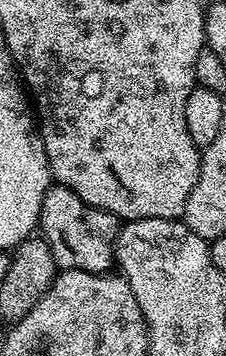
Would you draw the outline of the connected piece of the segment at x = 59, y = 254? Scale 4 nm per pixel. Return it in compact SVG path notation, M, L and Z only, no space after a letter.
M50 185L43 197L39 231L51 249L58 268L106 274L114 266L119 220L116 215L87 205L71 189Z

